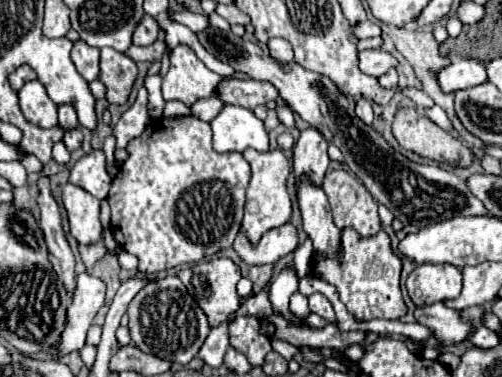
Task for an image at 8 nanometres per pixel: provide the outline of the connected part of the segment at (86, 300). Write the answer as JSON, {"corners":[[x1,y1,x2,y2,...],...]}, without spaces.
{"corners":[[79,274,71,296,71,304,67,308,65,330,61,332,61,338,55,344,55,358,65,356,73,350,81,350,85,346,87,330,97,310,103,306,103,300,105,300,103,280,91,274]]}

